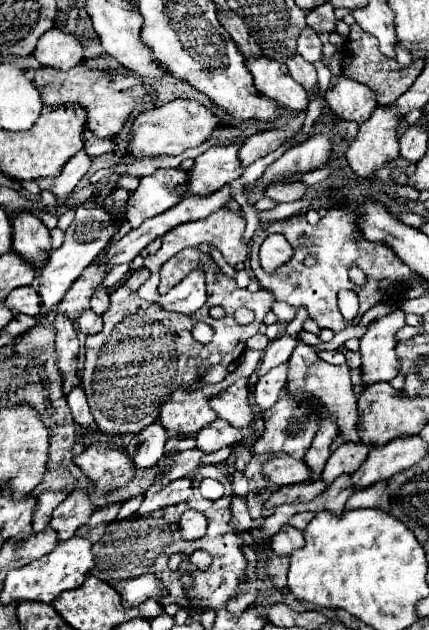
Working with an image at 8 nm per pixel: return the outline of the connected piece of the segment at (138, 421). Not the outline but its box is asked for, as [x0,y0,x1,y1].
[82,252,274,436]

